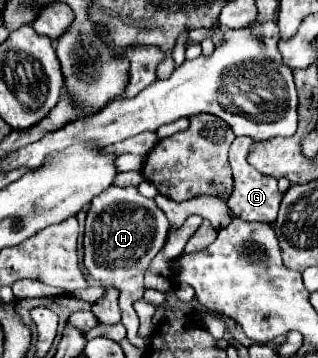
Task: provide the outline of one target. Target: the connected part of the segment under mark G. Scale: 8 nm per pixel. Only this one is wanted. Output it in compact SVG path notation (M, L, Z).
M235 138L235 142L231 144L229 150L229 164L233 170L233 178L235 178L235 190L231 194L231 198L227 200L229 210L233 212L235 218L241 220L257 220L257 222L273 222L277 218L277 210L281 204L281 192L277 190L277 180L271 176L263 176L261 172L257 172L249 162L247 162L247 154L249 148L255 142L251 138Z

